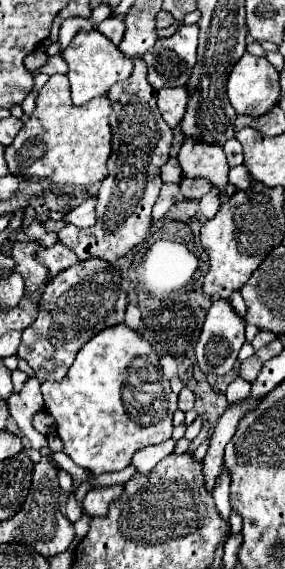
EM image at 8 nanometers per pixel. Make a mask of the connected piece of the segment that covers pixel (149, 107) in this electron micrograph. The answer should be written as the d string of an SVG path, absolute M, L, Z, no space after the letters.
M134 59L134 71L132 75L120 83L114 85L108 91L108 99L112 101L114 113L110 115L112 123L112 155L108 159L108 179L102 181L100 193L98 193L98 223L88 229L78 229L72 225L66 225L64 229L58 231L58 239L68 245L78 259L88 259L88 257L102 257L110 263L114 263L120 255L128 253L134 245L144 241L152 227L152 207L158 199L160 187L162 187L162 177L160 177L160 167L168 161L170 157L170 147L172 147L172 129L164 123L158 107L156 107L156 89L148 85L148 71L144 67L144 59Z

